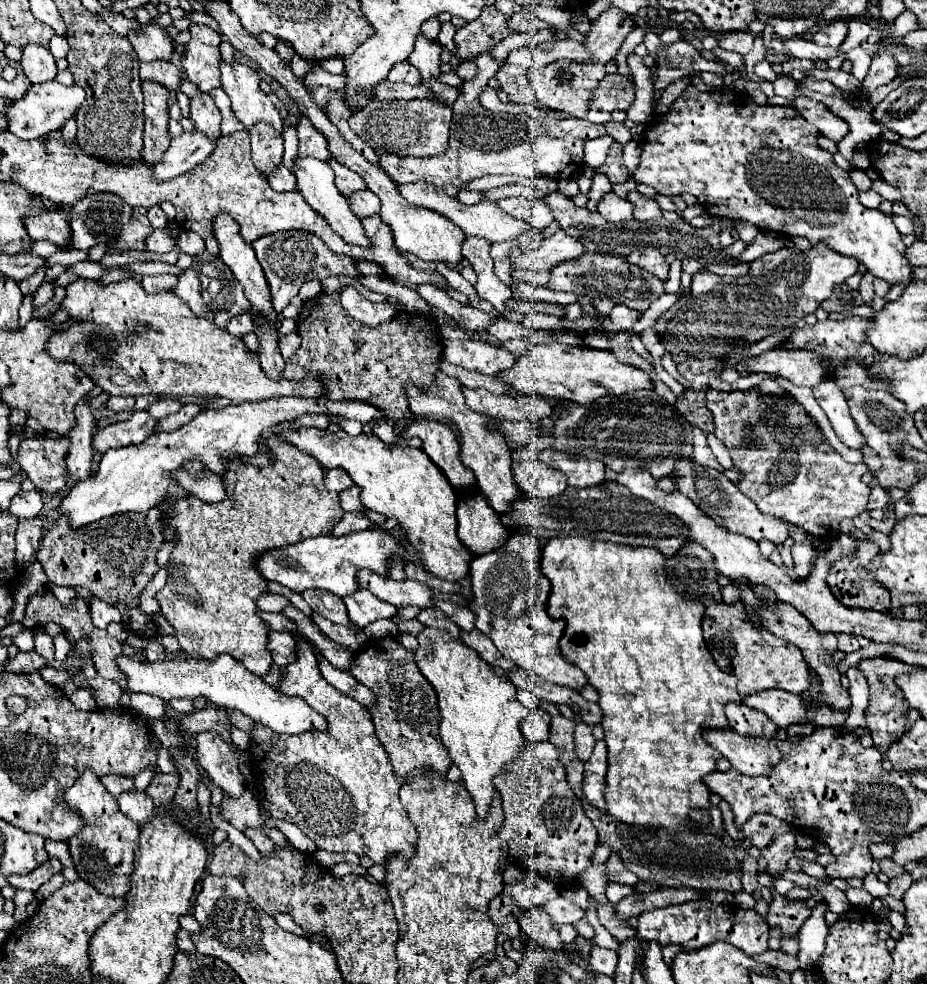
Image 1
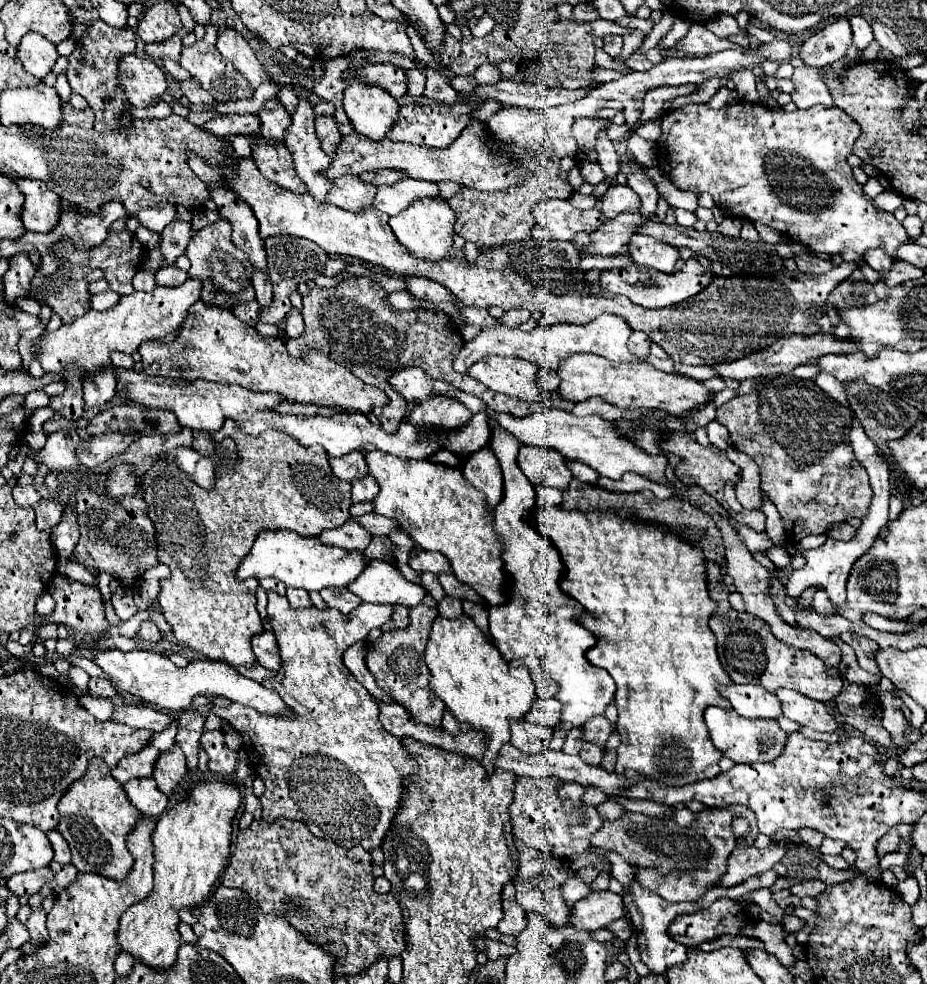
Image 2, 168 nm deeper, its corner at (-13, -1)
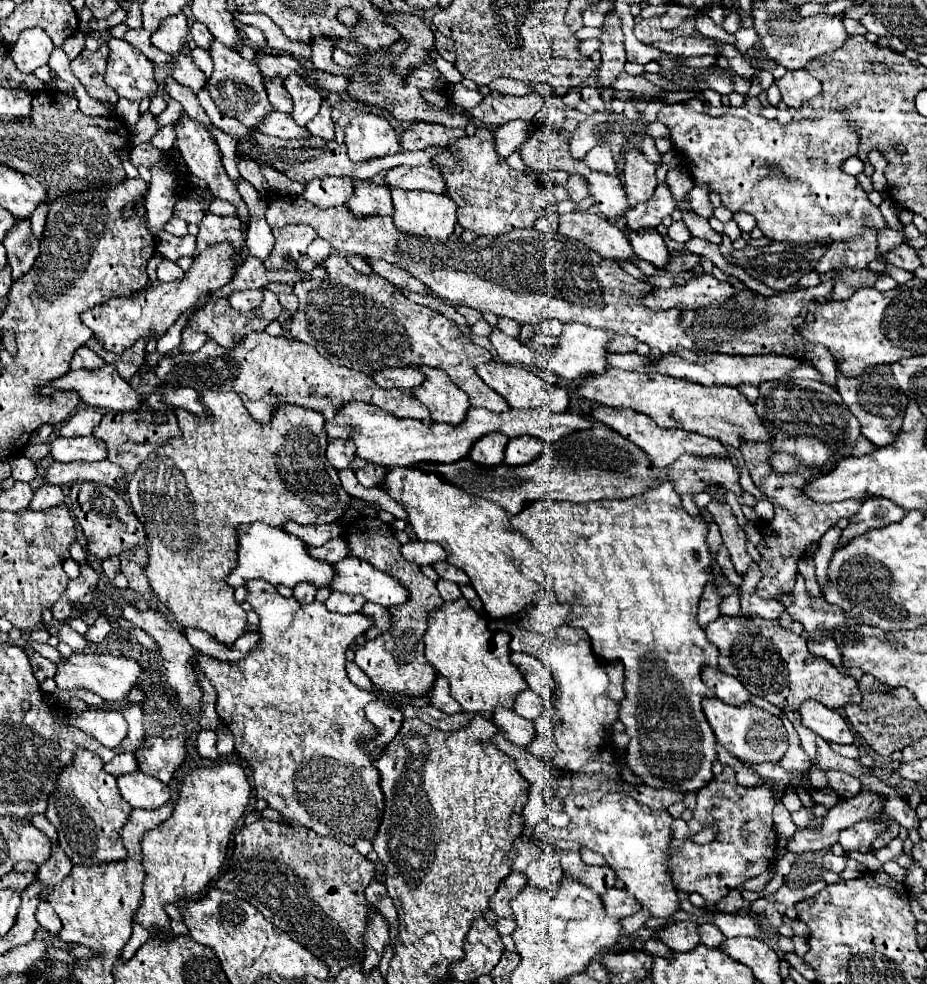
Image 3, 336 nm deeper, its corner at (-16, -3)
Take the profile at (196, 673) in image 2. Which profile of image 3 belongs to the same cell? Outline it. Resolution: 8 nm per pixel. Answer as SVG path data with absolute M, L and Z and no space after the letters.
M74 653L68 659L62 659L60 663L56 663L56 675L54 681L60 689L66 691L74 691L74 689L86 689L92 691L96 695L100 695L104 701L114 701L124 705L126 703L126 695L130 693L130 689L136 685L138 675L142 673L142 667L128 657L114 657L114 655L86 655L86 653Z

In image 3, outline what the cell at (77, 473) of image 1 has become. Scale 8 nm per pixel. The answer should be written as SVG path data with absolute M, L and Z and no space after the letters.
M80 347L74 353L74 359L70 363L72 369L96 369L100 365L104 365L104 361L94 351L90 351L88 347Z

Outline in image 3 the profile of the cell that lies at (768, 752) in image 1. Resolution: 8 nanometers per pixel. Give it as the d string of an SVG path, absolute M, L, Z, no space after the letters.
M704 697L702 709L706 713L706 719L716 735L716 739L738 759L752 761L752 763L764 763L764 761L780 761L788 749L786 743L786 729L778 715L772 715L760 707L754 705L728 705L720 701L718 697Z

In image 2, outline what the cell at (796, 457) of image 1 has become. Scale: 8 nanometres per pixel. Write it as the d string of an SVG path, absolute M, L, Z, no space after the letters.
M791 375L775 377L759 383L749 395L735 397L717 409L717 417L731 433L733 447L749 455L761 471L761 489L775 503L785 529L793 541L807 535L827 533L833 523L847 521L849 517L863 519L869 513L873 489L863 465L849 449L849 409L841 409L837 401L825 397L813 379L795 379Z

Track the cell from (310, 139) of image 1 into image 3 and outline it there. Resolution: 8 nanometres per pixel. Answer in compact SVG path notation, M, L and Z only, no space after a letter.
M324 99L318 115L308 123L308 131L312 135L318 135L322 139L334 139L334 121L330 119L330 111L332 111L330 101Z

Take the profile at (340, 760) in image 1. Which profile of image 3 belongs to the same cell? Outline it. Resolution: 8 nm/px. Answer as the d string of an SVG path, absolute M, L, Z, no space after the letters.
M252 581L246 585L246 601L252 605L252 609L256 611L256 615L260 617L260 623L258 623L258 635L260 635L260 641L256 643L256 647L242 659L242 661L236 661L236 663L222 663L218 659L212 659L208 655L200 655L198 657L198 667L206 673L206 677L212 681L214 689L216 689L216 713L220 715L220 719L226 723L226 727L232 731L234 735L234 747L236 751L240 753L242 759L248 761L248 765L252 767L252 775L254 775L254 785L256 785L256 795L260 799L266 799L268 801L268 807L280 811L284 815L284 819L290 823L290 825L304 825L304 827L310 827L312 831L320 833L320 835L328 835L328 837L334 837L334 839L340 839L342 843L346 845L354 845L354 841L358 839L374 839L376 835L376 827L380 825L380 819L382 819L382 811L384 811L384 795L380 791L380 775L376 771L376 767L370 763L370 755L366 755L362 751L362 745L360 745L360 737L376 737L376 731L372 729L372 725L364 719L364 707L376 699L374 693L366 691L366 689L360 689L356 687L348 675L346 675L346 649L348 645L364 635L364 631L368 627L372 627L372 619L370 617L364 617L362 613L352 613L352 615L340 615L340 613L332 613L326 609L324 603L318 603L318 601L312 601L312 603L300 603L296 601L294 597L286 599L282 597L270 583L264 583L264 581Z

